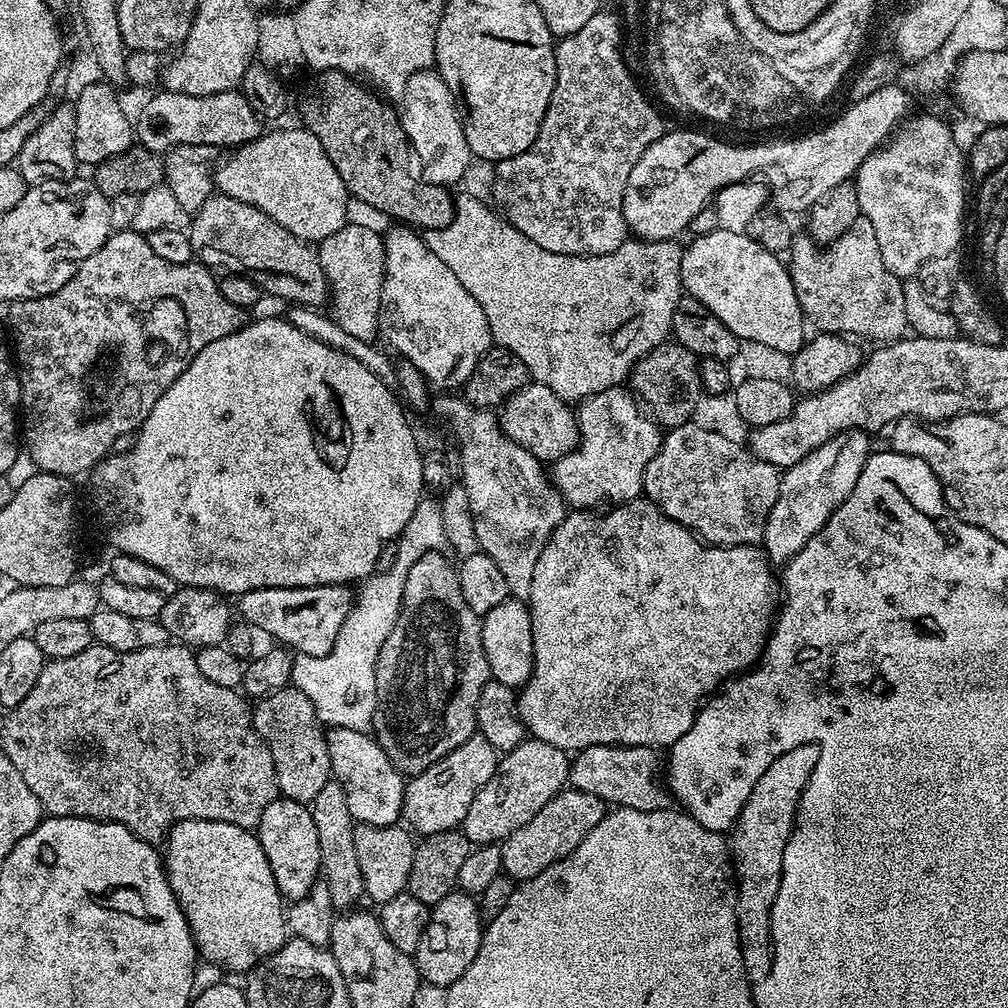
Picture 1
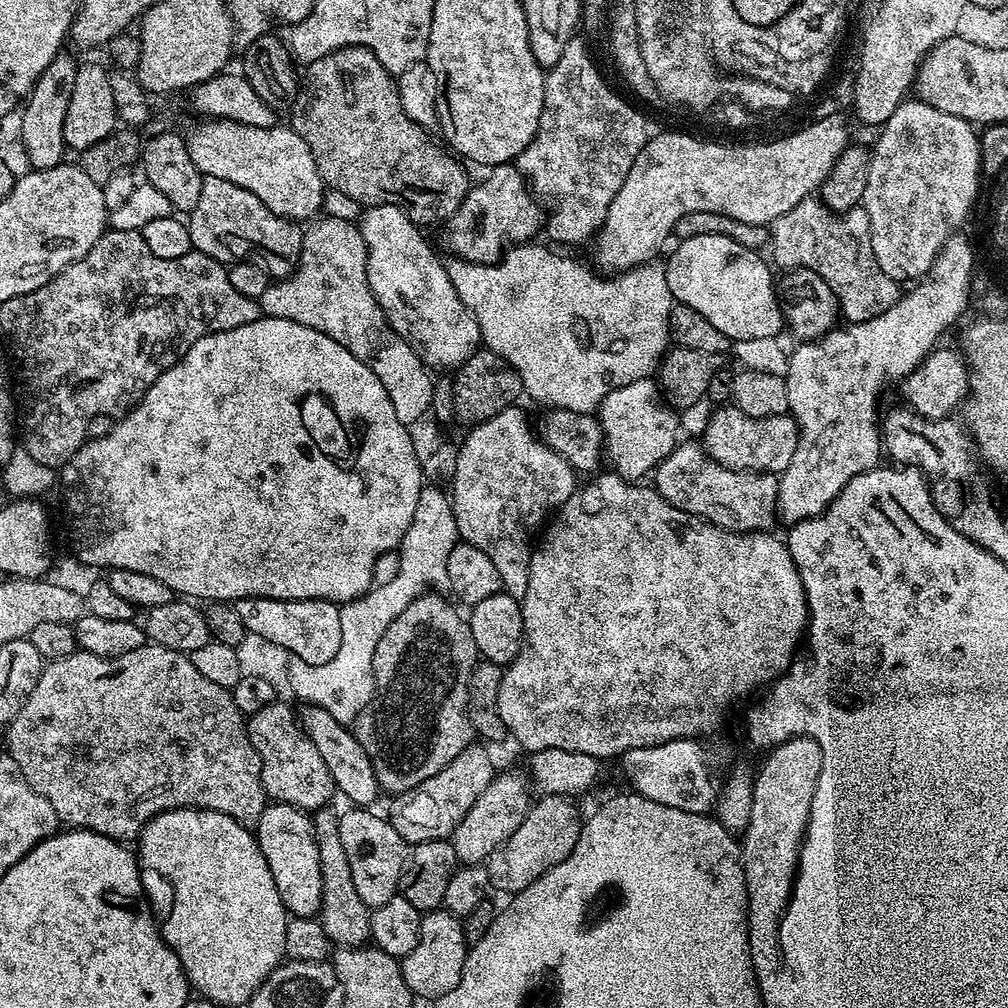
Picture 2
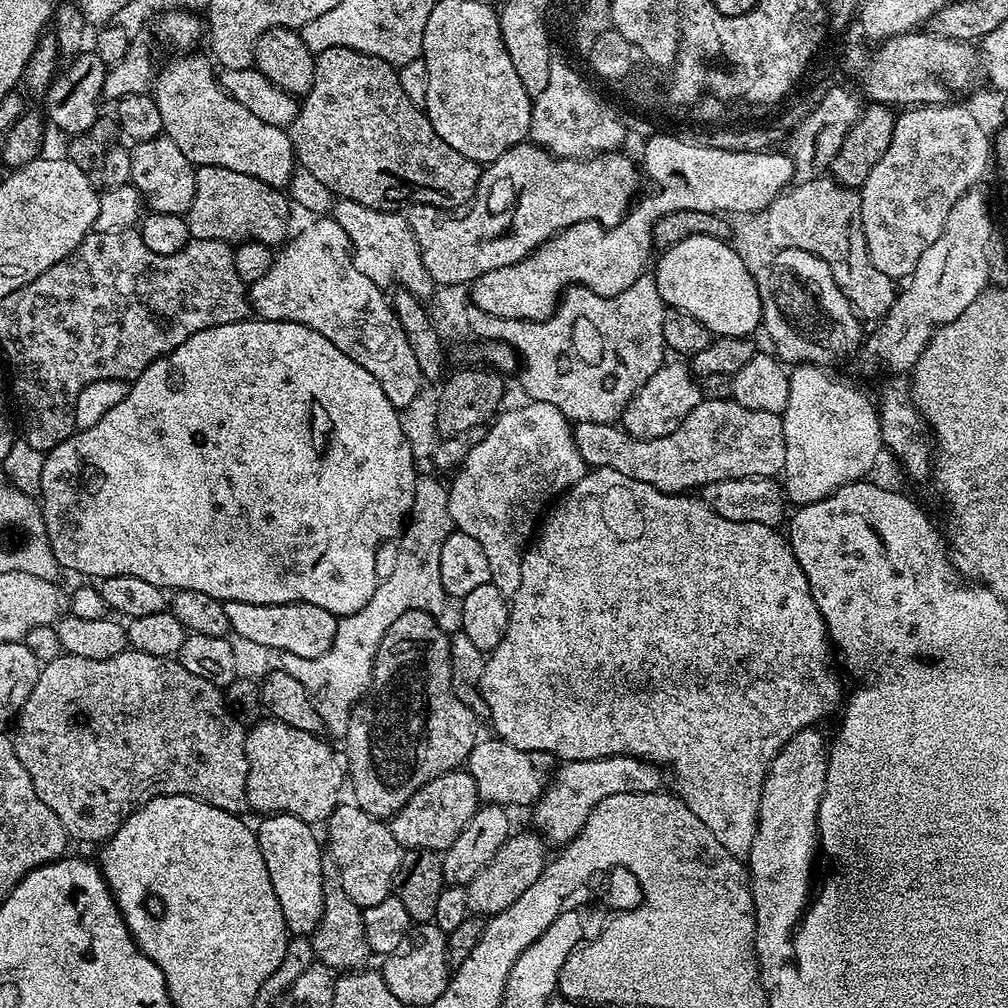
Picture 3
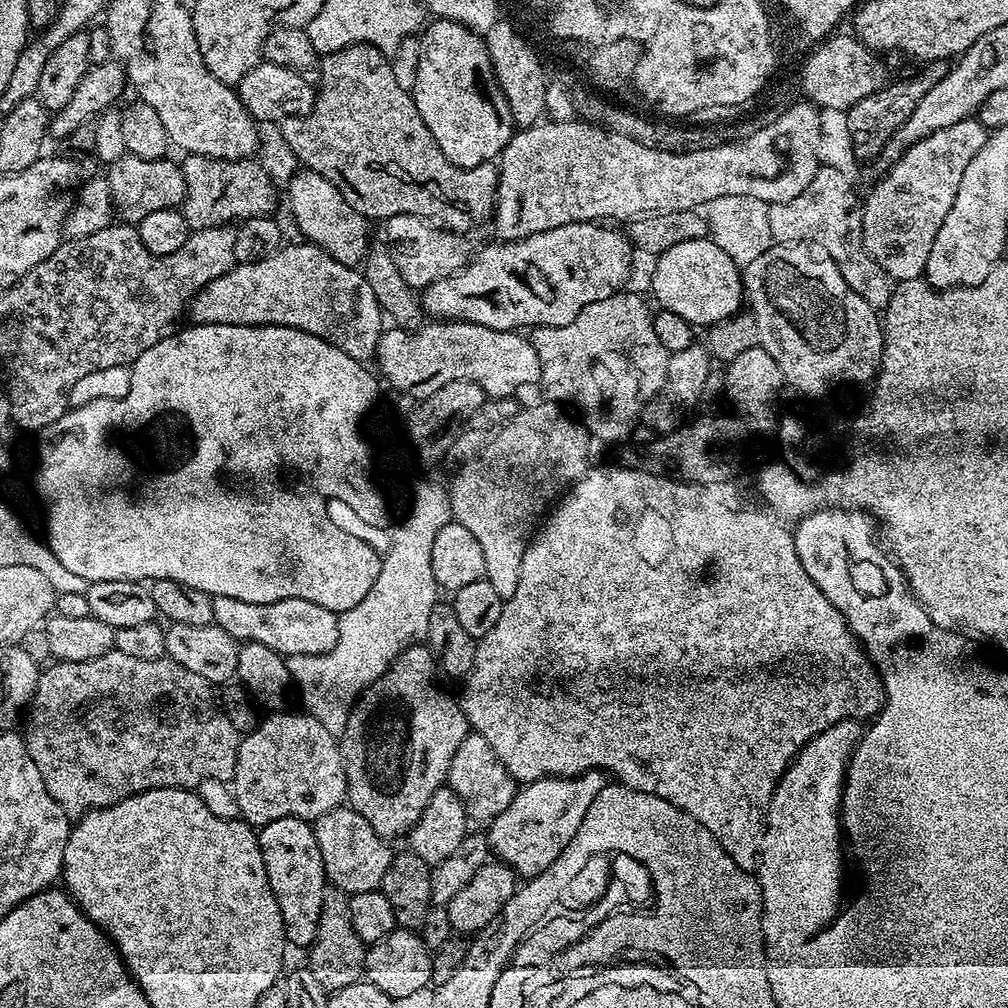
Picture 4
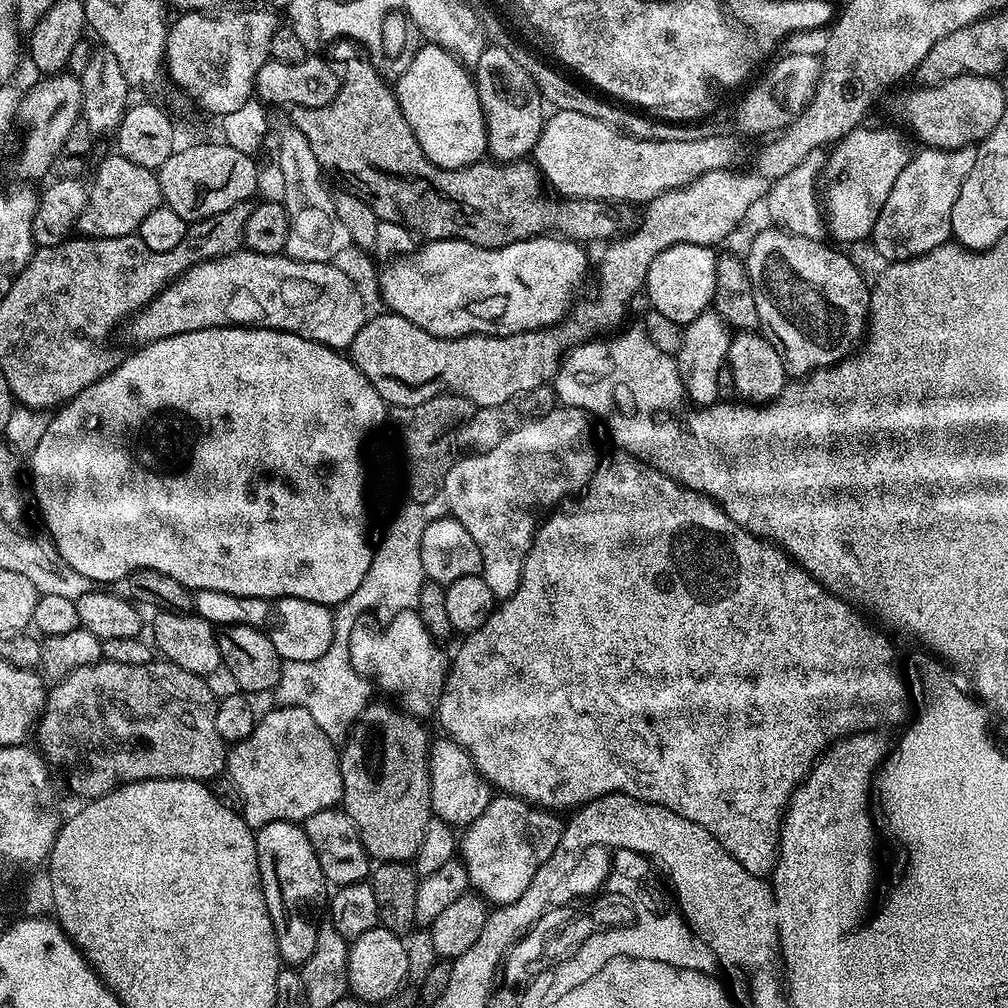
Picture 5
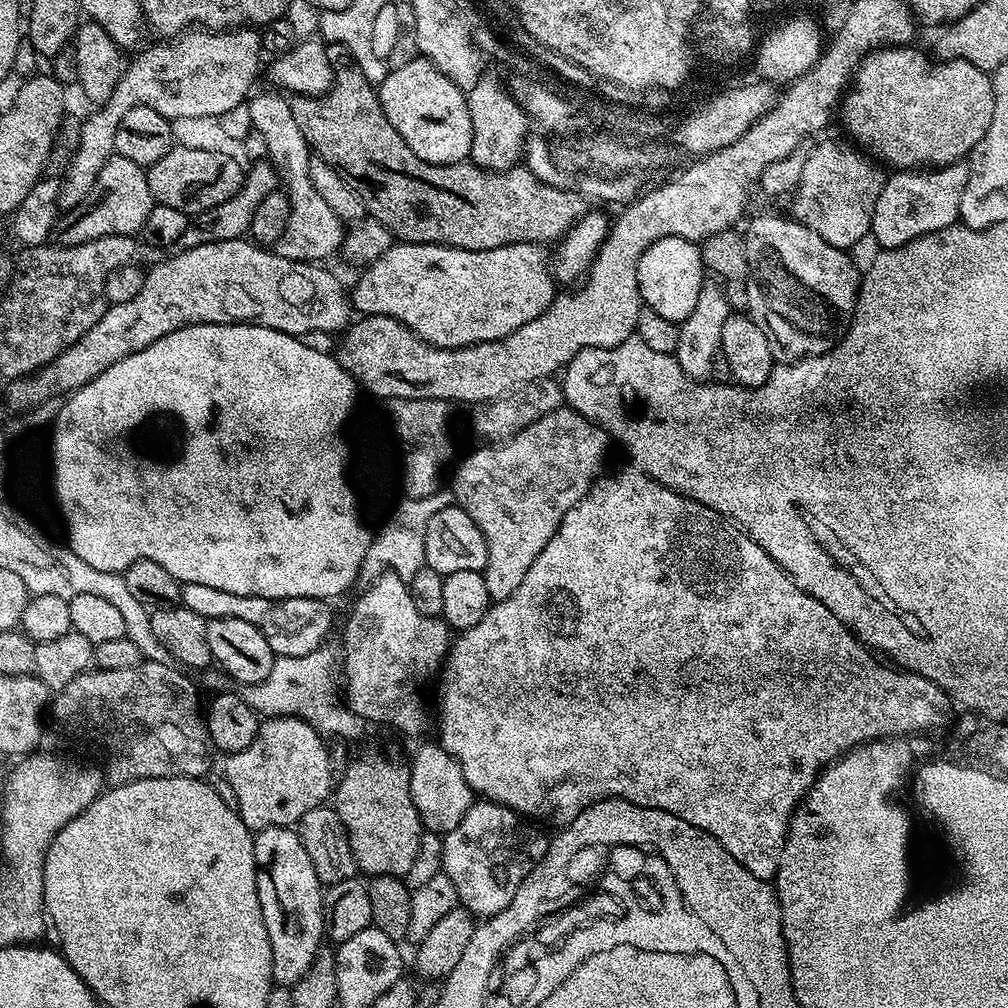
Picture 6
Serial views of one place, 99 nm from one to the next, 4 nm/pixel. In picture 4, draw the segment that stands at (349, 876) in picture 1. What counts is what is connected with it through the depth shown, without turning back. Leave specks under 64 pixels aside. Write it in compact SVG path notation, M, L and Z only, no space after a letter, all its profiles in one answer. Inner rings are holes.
M325 887L322 894L322 914L318 918L318 934L311 948L307 949L306 966L314 974L318 986L331 994L351 984L361 983L364 976L364 954L366 946L358 934L354 934L354 925L350 922L348 893L341 888Z

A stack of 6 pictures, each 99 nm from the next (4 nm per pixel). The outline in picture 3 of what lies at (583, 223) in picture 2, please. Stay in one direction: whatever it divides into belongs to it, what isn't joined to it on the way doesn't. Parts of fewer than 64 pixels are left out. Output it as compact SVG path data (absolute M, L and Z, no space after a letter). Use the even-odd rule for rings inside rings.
M560 54L553 55L546 90L542 90L542 94L535 96L532 101L528 131L531 143L548 149L553 156L569 156L571 160L583 160L602 152L617 151L623 145L620 143L624 140L624 128L626 132L626 124L616 117L615 110L606 101L599 100L588 89L588 80L579 74Z

